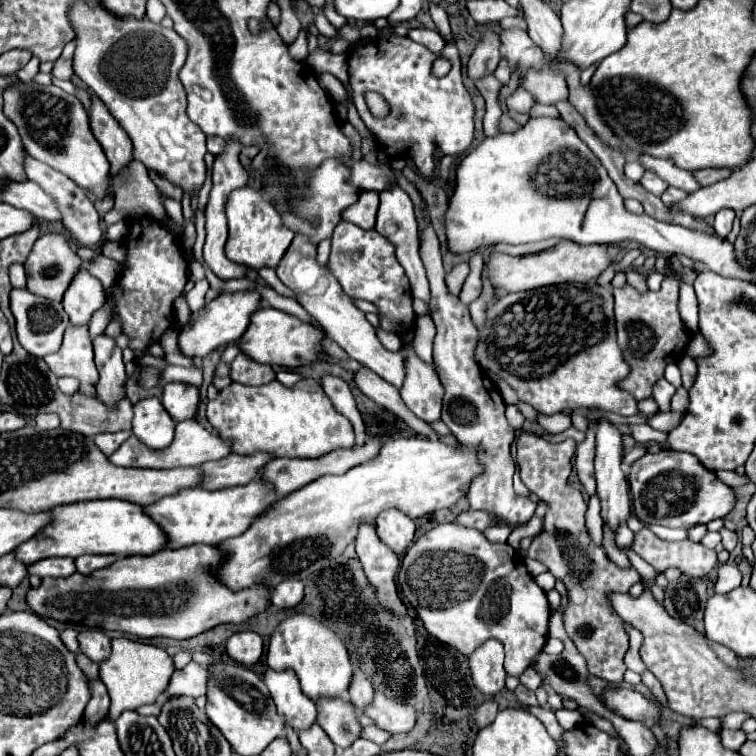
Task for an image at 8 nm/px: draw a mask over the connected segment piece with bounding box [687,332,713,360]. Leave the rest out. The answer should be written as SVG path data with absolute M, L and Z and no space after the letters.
M695 332L693 340L691 340L691 344L689 344L687 354L689 354L693 360L697 360L697 358L705 358L705 356L713 354L713 350L711 350L711 346L707 346L707 340L703 338L703 334Z

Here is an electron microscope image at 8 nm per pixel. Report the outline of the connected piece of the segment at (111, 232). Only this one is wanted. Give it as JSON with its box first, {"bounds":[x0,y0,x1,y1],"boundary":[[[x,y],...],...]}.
{"bounds":[106,221,128,241],"boundary":[[[119,221],[110,225],[106,231],[106,238],[110,241],[120,241],[128,234],[128,223],[126,221]]]}

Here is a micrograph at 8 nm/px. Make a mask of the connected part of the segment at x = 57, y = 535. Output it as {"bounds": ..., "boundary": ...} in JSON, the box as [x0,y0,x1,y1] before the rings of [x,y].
{"bounds":[13,500,165,566],"boundary":[[[93,500],[93,502],[77,502],[73,506],[57,506],[57,510],[49,510],[49,526],[37,534],[37,538],[31,538],[29,542],[23,542],[13,554],[17,554],[19,562],[25,562],[29,566],[31,562],[39,562],[43,558],[53,558],[53,556],[83,556],[83,554],[119,554],[119,556],[147,556],[165,546],[165,534],[163,530],[143,514],[141,506],[125,502],[125,500]]]}

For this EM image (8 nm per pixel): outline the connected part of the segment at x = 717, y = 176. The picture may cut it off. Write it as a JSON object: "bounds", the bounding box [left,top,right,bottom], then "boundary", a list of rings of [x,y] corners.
{"bounds":[693,168,733,186],"boundary":[[[703,168],[703,170],[695,170],[693,176],[701,186],[709,186],[709,184],[715,184],[723,178],[729,178],[731,172],[733,172],[731,168]]]}

